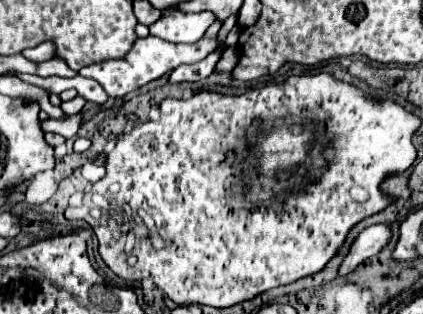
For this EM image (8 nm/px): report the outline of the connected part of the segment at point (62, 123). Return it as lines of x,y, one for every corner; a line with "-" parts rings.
78,113
78,115
70,115
70,117
66,115
66,117
62,117
62,119
42,121
42,129
44,129
44,131
58,133
58,135
70,139
70,137
76,137
76,133
78,133
78,129
82,127
82,123
84,123
82,113

